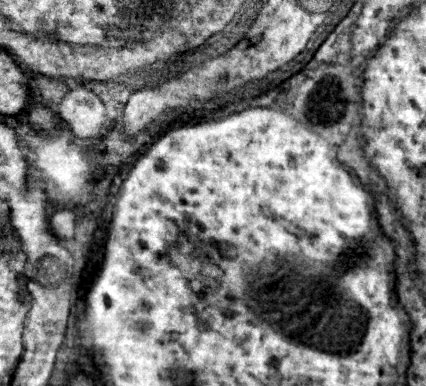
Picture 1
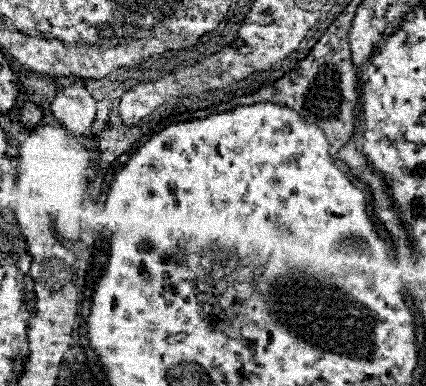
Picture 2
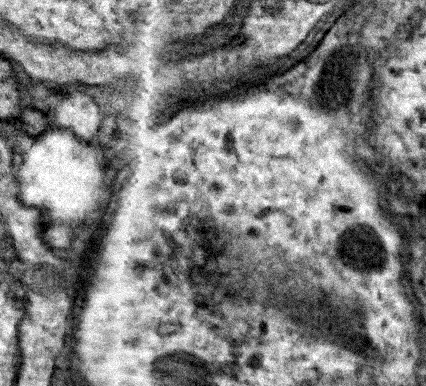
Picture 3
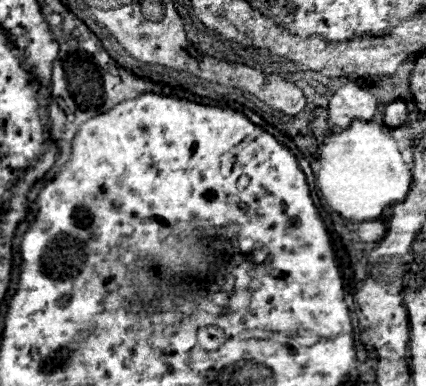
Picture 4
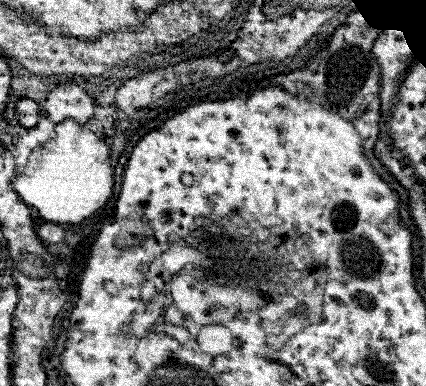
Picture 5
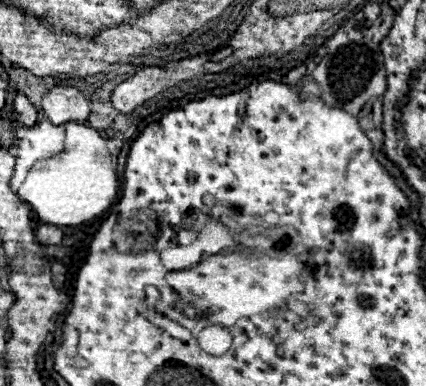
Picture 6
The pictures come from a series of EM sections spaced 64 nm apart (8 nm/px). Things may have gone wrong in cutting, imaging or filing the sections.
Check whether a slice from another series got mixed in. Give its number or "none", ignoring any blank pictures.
none

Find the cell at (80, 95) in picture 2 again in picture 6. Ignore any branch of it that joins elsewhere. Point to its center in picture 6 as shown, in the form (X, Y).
(63, 104)

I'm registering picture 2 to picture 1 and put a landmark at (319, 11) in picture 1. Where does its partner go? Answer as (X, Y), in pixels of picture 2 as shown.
(312, 10)

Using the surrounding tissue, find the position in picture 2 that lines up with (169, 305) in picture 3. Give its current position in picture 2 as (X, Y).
(176, 314)

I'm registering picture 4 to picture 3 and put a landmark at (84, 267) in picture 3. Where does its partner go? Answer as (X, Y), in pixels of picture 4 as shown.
(341, 259)

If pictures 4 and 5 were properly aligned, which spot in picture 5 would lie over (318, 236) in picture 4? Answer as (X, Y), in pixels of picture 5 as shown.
(107, 236)

